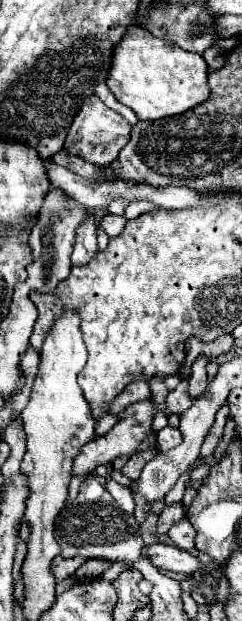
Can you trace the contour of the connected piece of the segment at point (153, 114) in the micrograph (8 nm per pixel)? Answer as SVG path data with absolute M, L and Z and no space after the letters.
M130 26L114 48L106 84L116 100L132 108L140 120L158 120L182 114L210 98L206 60L200 54L174 46L170 40L152 36L142 26Z

